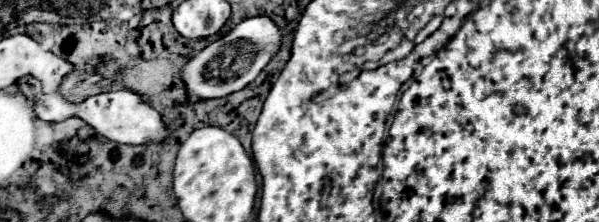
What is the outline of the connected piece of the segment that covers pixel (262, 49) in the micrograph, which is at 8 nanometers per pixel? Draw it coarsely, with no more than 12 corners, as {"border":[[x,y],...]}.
{"border":[[250,17],[182,67],[188,103],[244,89],[282,35]]}

